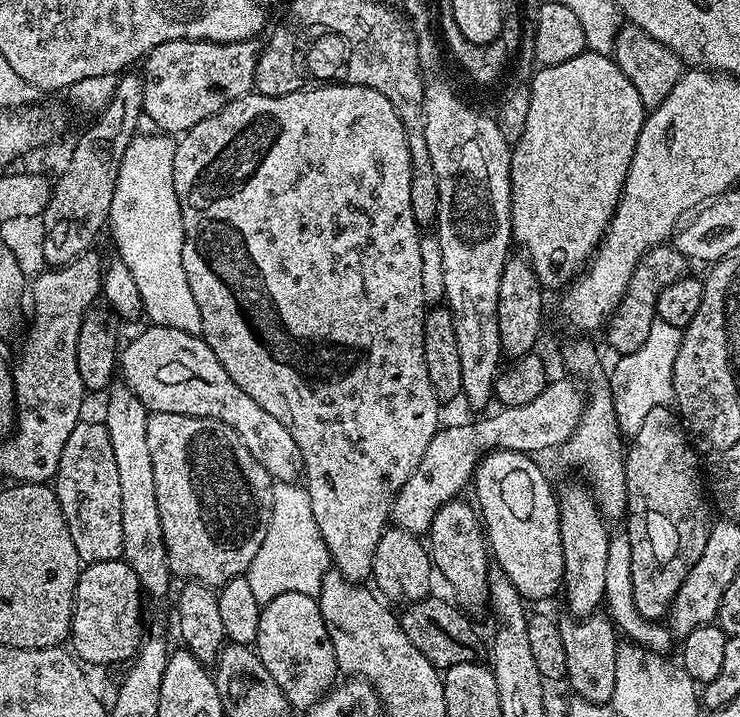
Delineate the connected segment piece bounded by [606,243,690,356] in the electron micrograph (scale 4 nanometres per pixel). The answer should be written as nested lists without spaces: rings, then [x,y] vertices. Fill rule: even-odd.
[[[667,243],[651,248],[651,250],[645,253],[643,258],[640,259],[638,266],[635,268],[627,284],[627,290],[624,292],[623,298],[620,299],[619,305],[609,316],[609,321],[606,325],[608,342],[617,351],[617,355],[621,356],[626,353],[634,353],[635,350],[638,350],[639,347],[646,342],[647,335],[650,334],[650,327],[653,326],[653,322],[656,320],[658,295],[665,289],[666,286],[670,286],[670,283],[676,282],[678,278],[687,275],[690,270],[688,267],[690,267],[688,258],[678,251],[673,245]]]

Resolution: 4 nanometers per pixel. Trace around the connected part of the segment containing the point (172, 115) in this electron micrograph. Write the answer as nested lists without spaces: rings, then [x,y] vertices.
[[[259,39],[239,40],[220,44],[216,40],[171,40],[162,42],[149,50],[143,57],[142,75],[144,78],[143,115],[157,124],[164,134],[183,134],[188,132],[202,118],[210,118],[210,114],[218,114],[222,106],[234,102],[238,98],[249,95],[256,82],[256,67],[262,51]]]

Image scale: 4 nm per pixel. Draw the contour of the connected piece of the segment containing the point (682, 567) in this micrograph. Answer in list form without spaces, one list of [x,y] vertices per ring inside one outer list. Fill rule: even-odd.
[[[670,406],[654,407],[646,414],[638,434],[632,437],[625,451],[624,473],[627,480],[628,520],[624,530],[629,536],[632,551],[634,604],[642,617],[658,622],[667,617],[674,594],[678,592],[690,567],[702,556],[712,525],[712,508],[706,497],[699,456],[691,445],[679,415]]]

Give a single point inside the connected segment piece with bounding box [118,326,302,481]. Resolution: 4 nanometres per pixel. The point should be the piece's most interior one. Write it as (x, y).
(169, 370)

